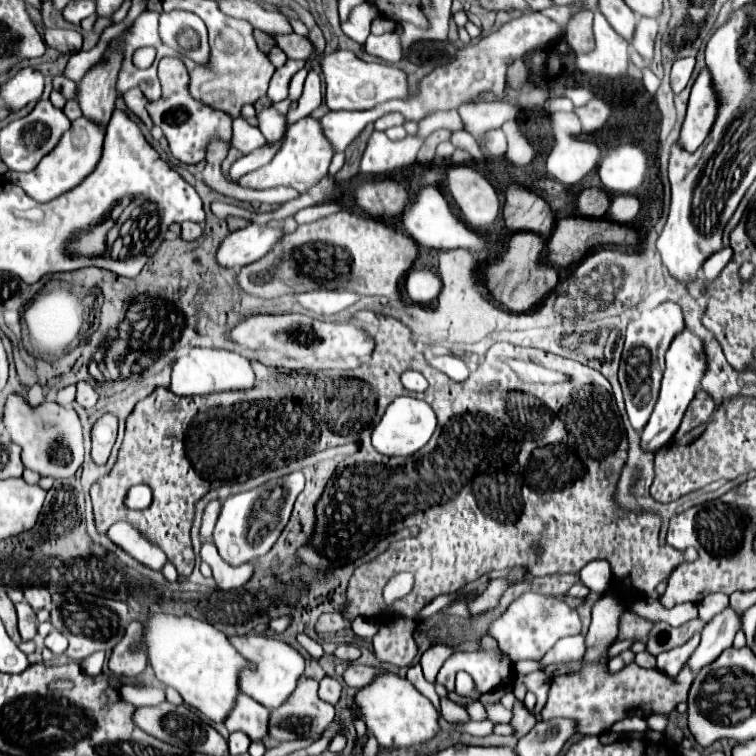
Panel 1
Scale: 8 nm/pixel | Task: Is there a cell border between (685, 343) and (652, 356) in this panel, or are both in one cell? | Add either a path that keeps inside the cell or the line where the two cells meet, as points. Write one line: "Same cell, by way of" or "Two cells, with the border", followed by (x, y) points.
Two cells, with the border (641, 433), (644, 426), (648, 423), (659, 398), (663, 371), (665, 371), (664, 356), (666, 350), (670, 347), (672, 340), (685, 329)

